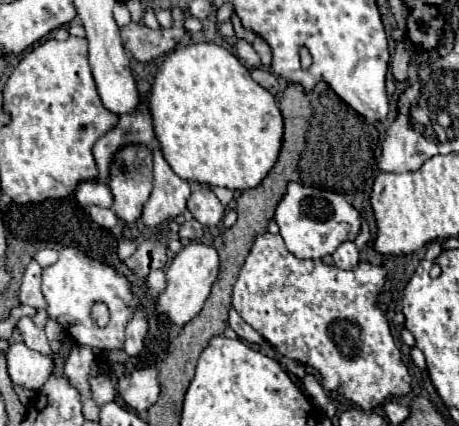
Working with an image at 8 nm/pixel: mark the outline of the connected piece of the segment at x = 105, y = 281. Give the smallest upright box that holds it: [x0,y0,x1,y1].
[41,247,141,359]

